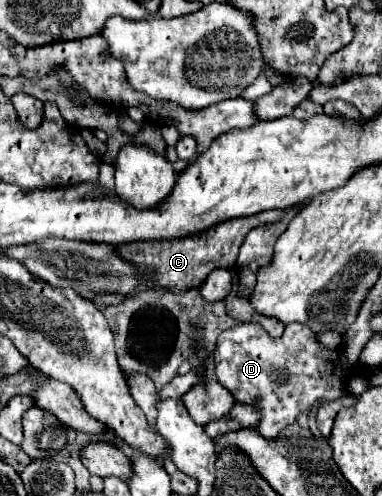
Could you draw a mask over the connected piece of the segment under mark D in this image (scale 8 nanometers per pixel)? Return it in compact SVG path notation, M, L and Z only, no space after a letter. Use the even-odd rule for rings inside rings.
M237 324L219 334L215 348L215 374L237 402L255 402L263 410L257 430L275 438L279 430L293 424L299 412L307 412L315 400L335 400L347 394L347 366L343 352L323 348L307 324L287 324L279 340L271 340L259 324Z

